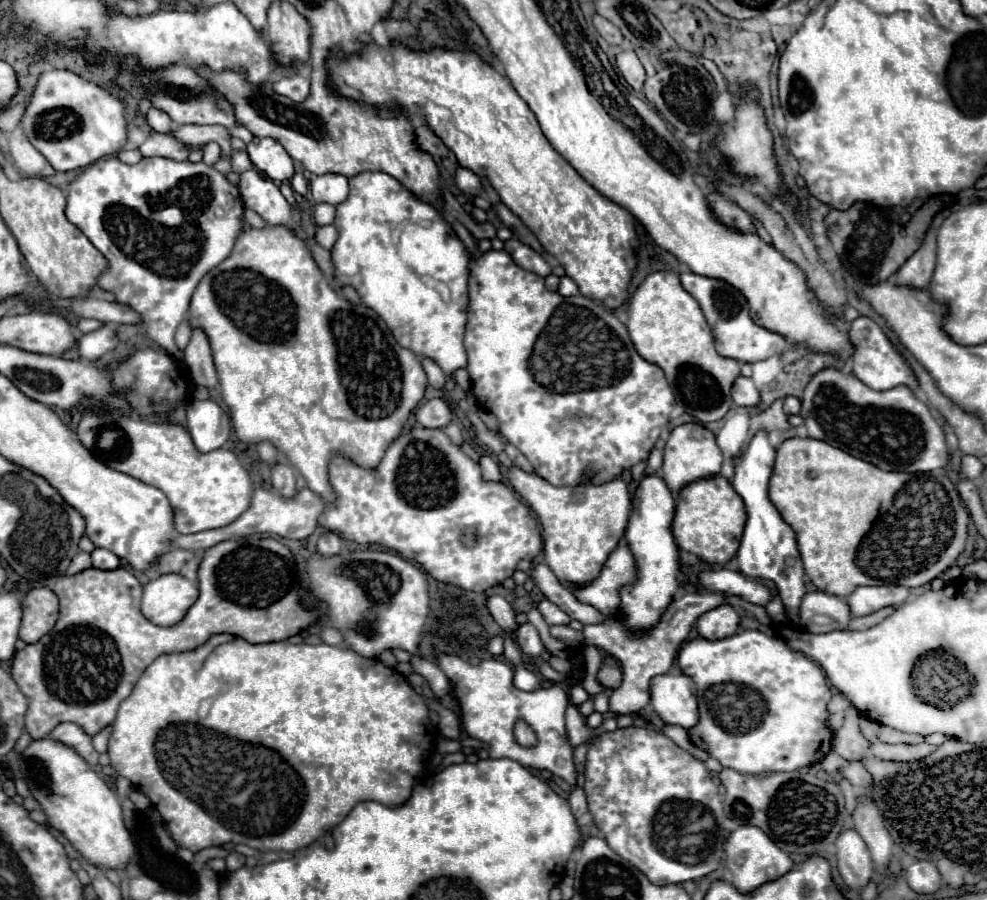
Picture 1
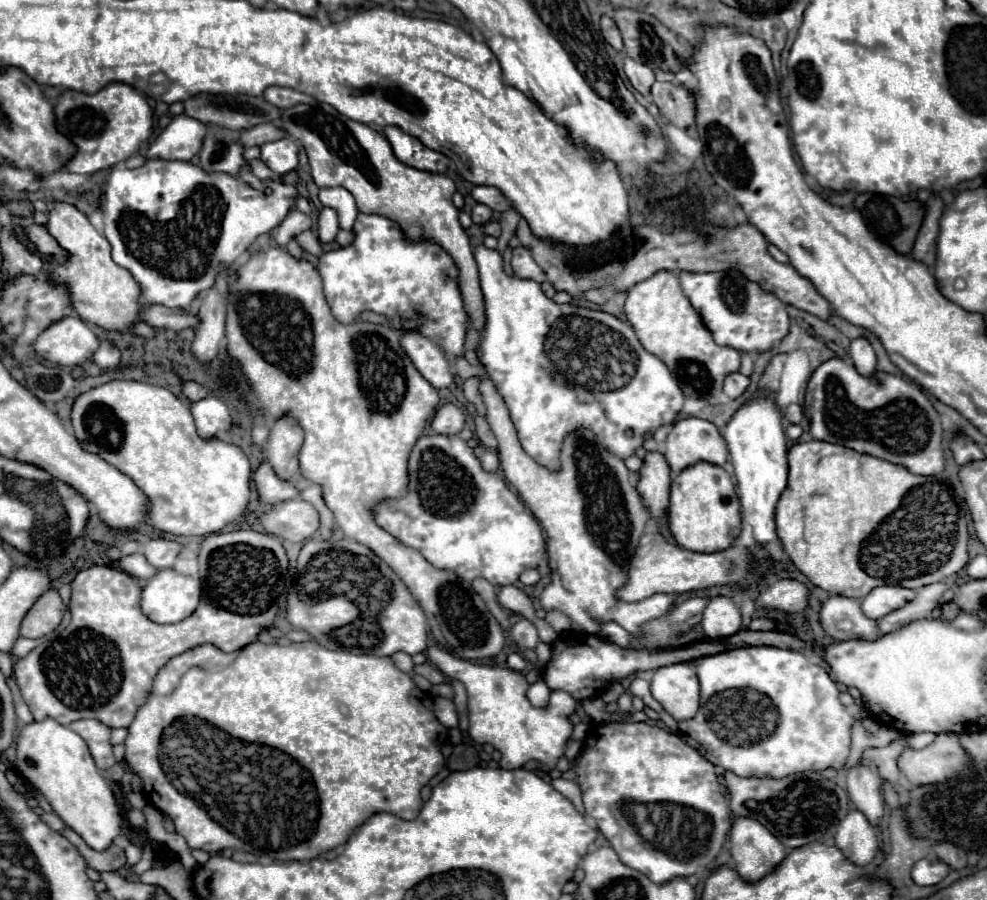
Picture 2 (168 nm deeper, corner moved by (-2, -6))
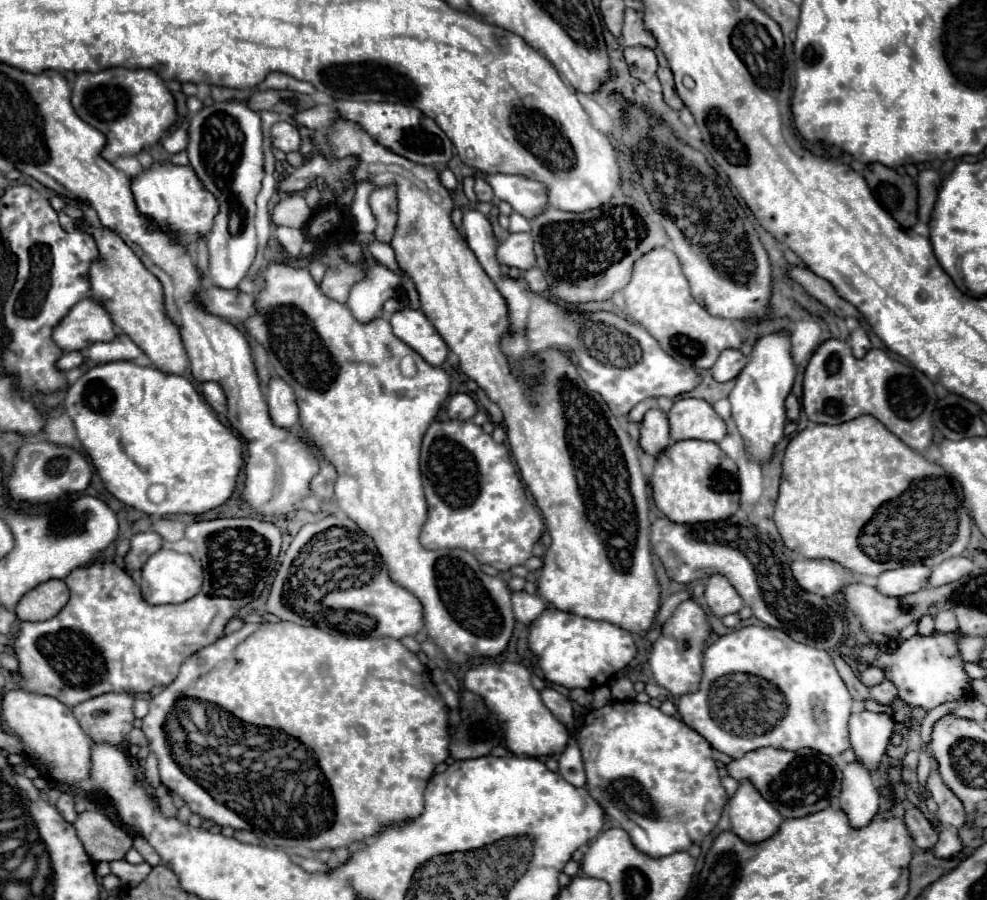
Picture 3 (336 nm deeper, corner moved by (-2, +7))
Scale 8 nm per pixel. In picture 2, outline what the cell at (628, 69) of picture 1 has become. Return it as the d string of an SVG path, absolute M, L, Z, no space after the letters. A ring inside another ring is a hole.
M626 57L624 59L624 71L626 71L626 77L632 83L632 87L638 93L642 93L644 97L648 97L650 95L650 87L654 83L652 69L642 65L642 63L638 63L638 61L634 61L634 59L630 59L630 57Z

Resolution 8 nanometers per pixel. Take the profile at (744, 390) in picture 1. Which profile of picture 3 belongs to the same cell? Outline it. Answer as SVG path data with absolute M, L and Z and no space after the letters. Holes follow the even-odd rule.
M728 348L720 354L716 364L710 368L710 374L718 382L728 382L728 380L734 380L744 366L746 366L746 356L740 350Z

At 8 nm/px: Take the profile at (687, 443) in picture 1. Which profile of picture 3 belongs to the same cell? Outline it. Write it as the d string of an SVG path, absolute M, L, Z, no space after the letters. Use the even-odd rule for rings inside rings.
M680 398L668 412L672 440L714 440L720 442L726 436L726 422L716 410L698 398Z

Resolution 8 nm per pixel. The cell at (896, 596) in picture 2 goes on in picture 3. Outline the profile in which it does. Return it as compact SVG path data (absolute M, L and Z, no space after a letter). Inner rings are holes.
M912 564L912 566L900 566L894 570L886 570L878 576L876 588L880 592L886 592L886 596L906 596L910 592L918 592L926 588L930 582L930 566L924 564Z

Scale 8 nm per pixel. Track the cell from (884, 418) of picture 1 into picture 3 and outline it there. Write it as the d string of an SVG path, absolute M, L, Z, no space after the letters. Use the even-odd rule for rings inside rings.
M830 338L812 354L804 372L802 408L808 420L816 424L842 424L862 414L872 414L916 452L926 452L932 444L934 426L930 424L930 412L934 404L932 380L914 366L892 360L878 348L872 348L858 360L848 342Z

